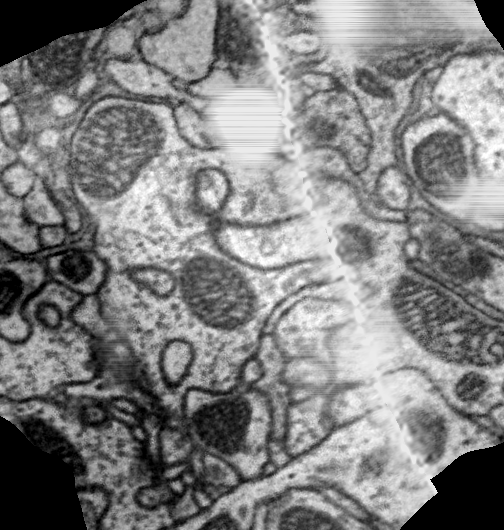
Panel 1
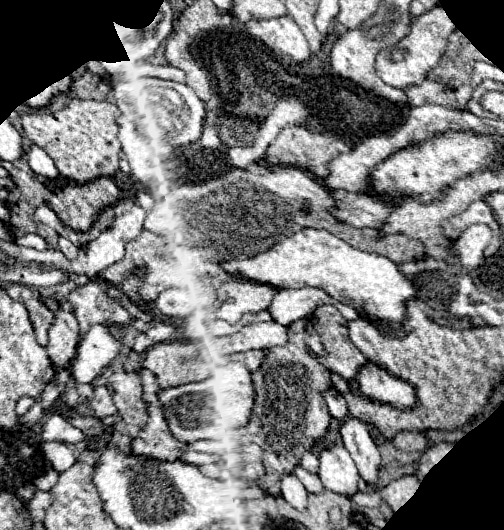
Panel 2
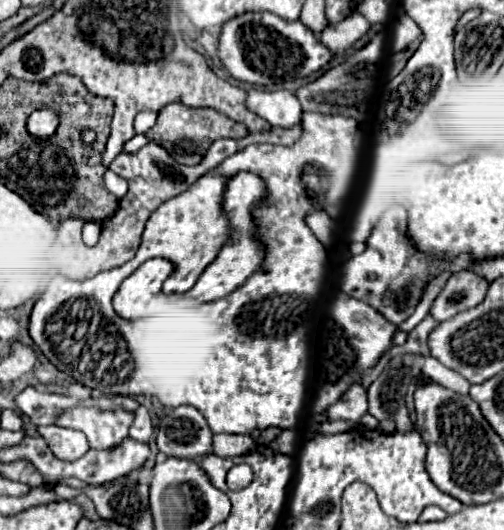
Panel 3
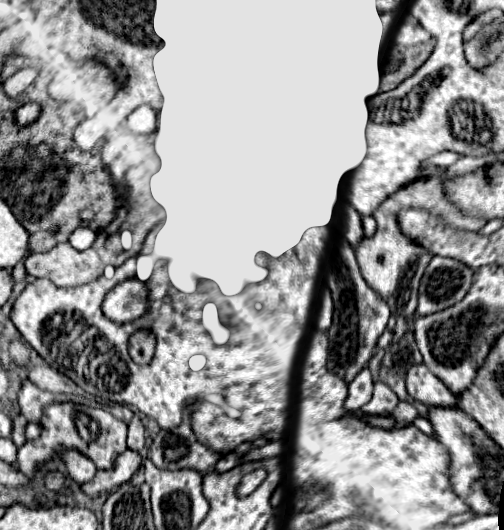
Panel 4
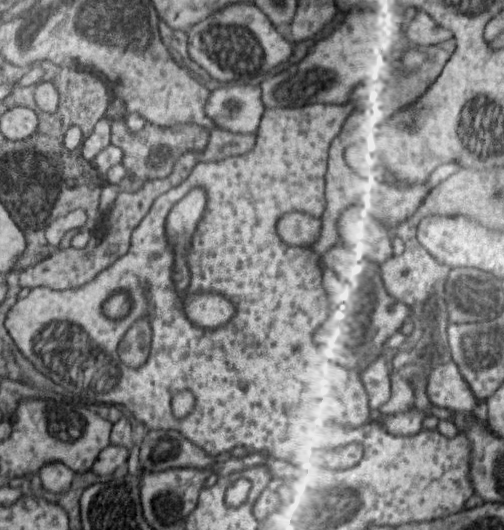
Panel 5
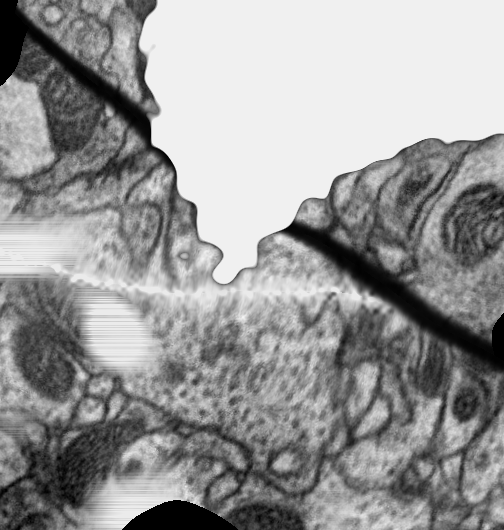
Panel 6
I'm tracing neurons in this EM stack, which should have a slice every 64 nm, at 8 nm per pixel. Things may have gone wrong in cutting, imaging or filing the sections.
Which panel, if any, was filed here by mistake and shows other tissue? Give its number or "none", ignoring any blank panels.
2

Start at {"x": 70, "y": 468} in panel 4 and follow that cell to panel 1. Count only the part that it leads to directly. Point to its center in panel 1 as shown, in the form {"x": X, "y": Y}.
{"x": 17, "y": 180}

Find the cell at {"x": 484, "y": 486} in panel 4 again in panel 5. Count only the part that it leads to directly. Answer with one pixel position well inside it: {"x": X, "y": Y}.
{"x": 499, "y": 475}

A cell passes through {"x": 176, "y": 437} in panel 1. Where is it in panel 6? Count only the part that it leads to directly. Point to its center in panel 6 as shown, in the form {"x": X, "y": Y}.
{"x": 361, "y": 383}

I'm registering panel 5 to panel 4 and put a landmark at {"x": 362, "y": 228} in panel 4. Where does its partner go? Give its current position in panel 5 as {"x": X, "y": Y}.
{"x": 391, "y": 248}

